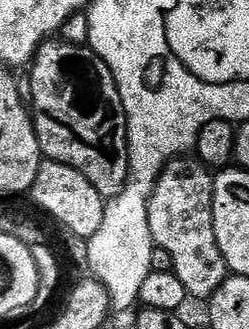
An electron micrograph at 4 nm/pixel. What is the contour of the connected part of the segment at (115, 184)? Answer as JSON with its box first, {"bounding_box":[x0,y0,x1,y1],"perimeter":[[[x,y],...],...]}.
{"bounding_box":[29,40,129,199],"perimeter":[[[50,40],[37,50],[29,72],[31,113],[42,155],[83,172],[105,199],[117,198],[129,179],[129,145],[122,96],[107,64],[87,46]]]}

